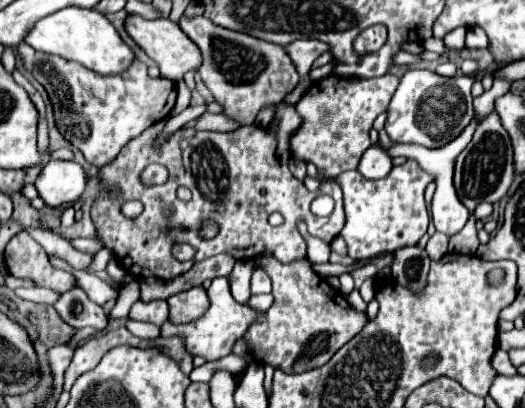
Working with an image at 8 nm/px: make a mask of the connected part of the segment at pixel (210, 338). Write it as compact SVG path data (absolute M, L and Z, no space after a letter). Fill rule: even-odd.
M230 275L212 279L212 285L208 287L208 295L210 295L210 309L206 311L204 317L192 321L190 325L170 325L170 321L166 321L166 325L162 327L162 337L182 337L184 349L190 355L202 355L206 361L214 361L226 357L232 351L232 345L240 337L244 337L248 327L260 317L264 317L266 311L256 311L248 305L238 303L230 293Z

